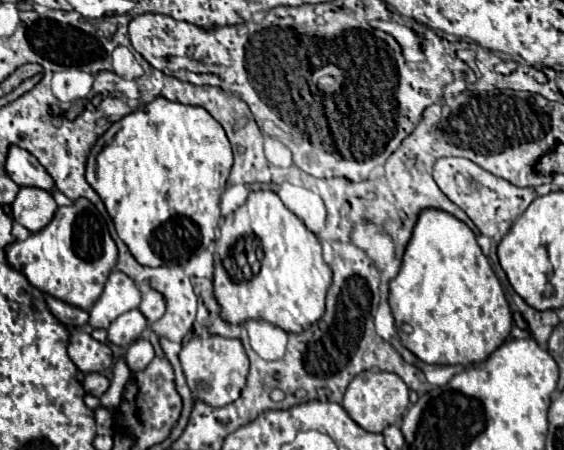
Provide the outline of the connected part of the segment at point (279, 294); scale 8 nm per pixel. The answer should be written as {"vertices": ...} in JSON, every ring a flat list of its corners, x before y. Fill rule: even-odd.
{"vertices":[[251,192,247,202,225,218,215,256,219,262,213,276,213,296,225,322,265,320,285,332,301,334,323,316,331,268,321,256,317,238,285,208,275,192]]}

